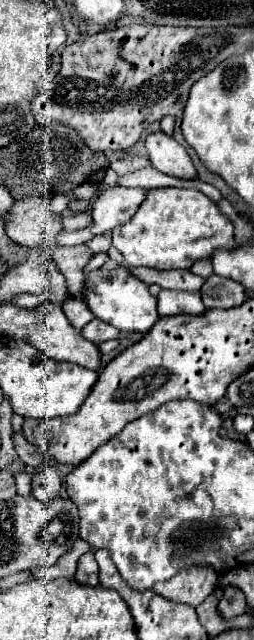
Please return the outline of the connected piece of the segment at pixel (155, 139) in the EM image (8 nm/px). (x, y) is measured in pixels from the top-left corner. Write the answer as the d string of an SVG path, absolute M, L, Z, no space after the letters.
M163 132L151 134L145 140L145 146L149 152L151 164L159 172L163 172L167 176L175 176L175 178L187 178L187 180L197 178L197 168L193 166L191 156L171 136L167 136Z

